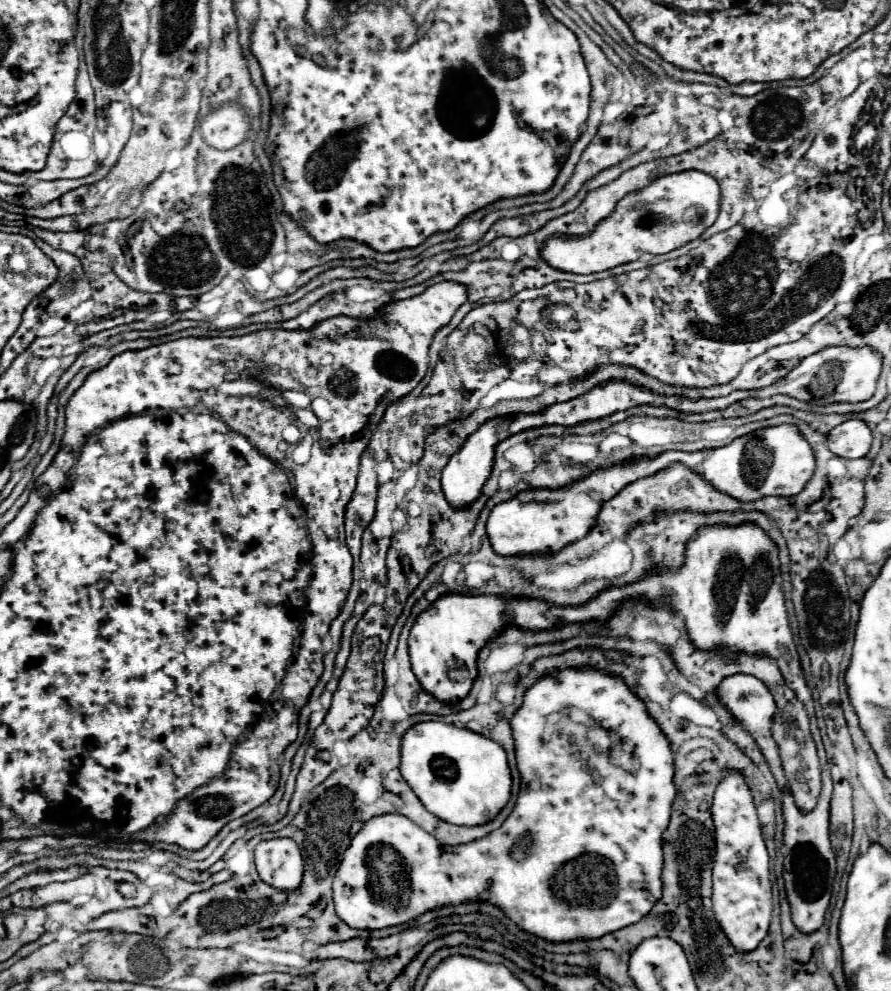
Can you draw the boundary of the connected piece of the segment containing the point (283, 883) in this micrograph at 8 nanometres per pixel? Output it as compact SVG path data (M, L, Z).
M290 838L262 840L256 846L254 854L262 882L282 892L296 892L302 888L304 860L294 840Z

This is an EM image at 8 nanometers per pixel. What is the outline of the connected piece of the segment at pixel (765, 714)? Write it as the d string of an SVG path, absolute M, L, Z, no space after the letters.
M736 674L736 676L728 676L724 678L718 688L714 690L714 694L722 700L722 706L730 712L730 716L734 720L738 720L738 724L742 724L742 728L746 728L746 732L750 732L750 736L754 736L758 748L762 748L762 756L766 756L766 762L770 766L776 784L780 788L786 788L786 776L784 770L782 770L782 764L780 764L780 756L778 756L778 748L776 743L772 740L772 734L770 734L770 726L772 726L772 716L776 712L776 704L774 704L774 698L770 694L770 690L754 676L746 676L746 674Z

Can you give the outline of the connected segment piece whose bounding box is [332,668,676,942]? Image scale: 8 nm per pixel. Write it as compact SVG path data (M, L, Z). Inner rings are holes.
M570 668L536 682L526 692L524 704L510 720L510 726L516 763L522 774L522 790L504 824L482 840L456 848L442 848L432 834L424 832L406 816L386 814L372 818L354 836L334 876L332 897L342 922L356 930L380 930L406 924L408 920L420 918L424 912L442 906L488 902L498 906L506 918L532 936L546 942L572 942L602 938L624 926L636 924L652 910L662 896L662 832L670 822L670 806L676 790L672 784L672 750L656 722L648 716L644 702L628 690L622 678L600 670ZM562 706L574 706L594 716L608 734L628 746L630 754L640 758L641 769L630 772L618 767L618 773L597 776L588 772L586 766L582 766L582 760L572 754L578 752L582 738L574 736L572 740L568 738L568 742L564 738L562 722L566 722L566 718L562 720L562 716L566 716L566 712ZM556 730L560 738L554 738ZM556 880L560 886L558 892L554 888ZM554 896L560 896L560 904L564 906L554 906Z

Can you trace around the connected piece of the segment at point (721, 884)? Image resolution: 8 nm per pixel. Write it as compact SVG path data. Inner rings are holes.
M727 772L719 782L710 808L716 841L712 868L712 912L738 952L752 952L768 934L772 914L769 854L764 846L756 808L744 778Z

